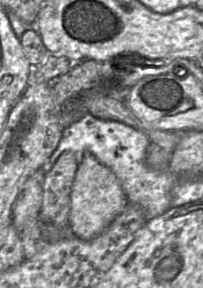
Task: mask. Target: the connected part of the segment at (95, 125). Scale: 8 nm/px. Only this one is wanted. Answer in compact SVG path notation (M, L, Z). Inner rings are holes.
M88 113L64 129L56 149L47 161L45 172L65 151L75 154L77 164L82 162L84 151L89 151L115 173L128 202L139 205L144 211L146 221L149 221L172 208L171 191L177 183L177 177L171 169L155 171L148 167L146 152L149 144L150 140L145 133L124 123L99 119Z

